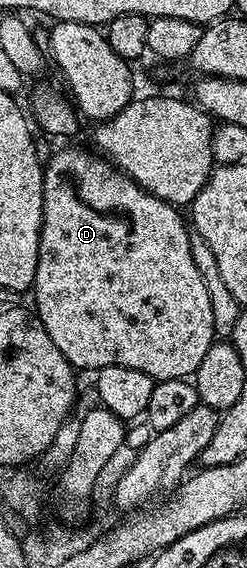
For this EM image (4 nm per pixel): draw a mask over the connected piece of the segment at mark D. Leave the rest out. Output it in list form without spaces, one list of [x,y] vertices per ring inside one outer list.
[[[61,150],[43,166],[43,224],[39,236],[39,264],[35,268],[35,280],[31,291],[36,316],[43,324],[43,328],[47,328],[47,336],[55,340],[55,348],[63,352],[63,356],[74,371],[96,372],[108,366],[122,366],[135,368],[135,372],[151,376],[154,382],[196,375],[203,356],[207,356],[207,348],[214,344],[215,335],[211,316],[211,296],[207,296],[207,284],[203,284],[203,276],[199,276],[195,260],[191,260],[190,227],[186,219],[185,222],[181,219],[182,211],[178,207],[159,200],[154,194],[148,194],[138,182],[132,182],[100,153],[89,150]]]

